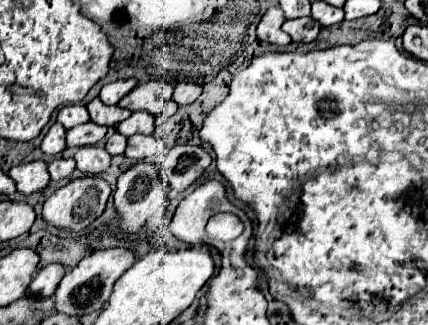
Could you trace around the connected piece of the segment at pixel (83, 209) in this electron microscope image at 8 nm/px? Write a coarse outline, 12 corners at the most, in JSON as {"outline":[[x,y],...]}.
{"outline":[[75,178],[45,200],[43,218],[79,232],[101,216],[111,188]]}

